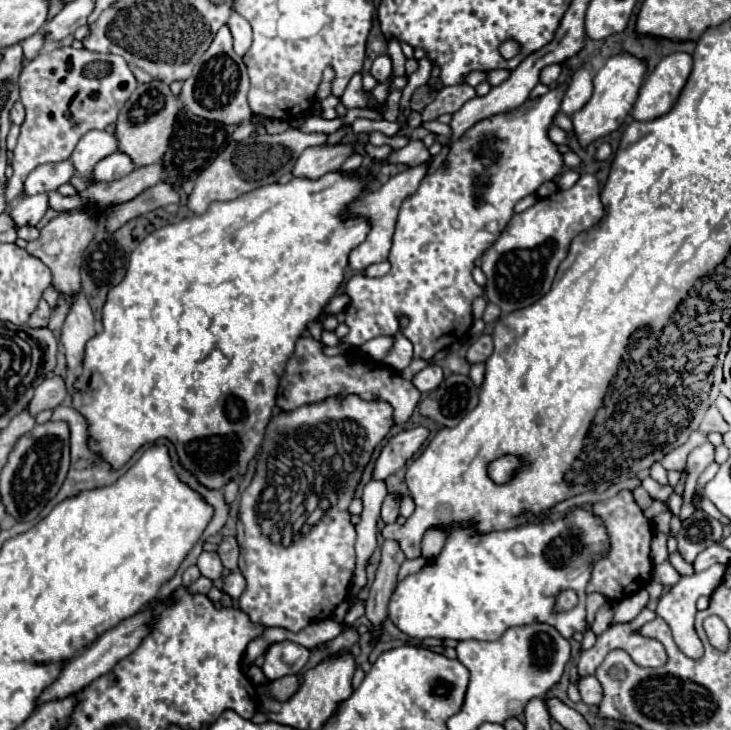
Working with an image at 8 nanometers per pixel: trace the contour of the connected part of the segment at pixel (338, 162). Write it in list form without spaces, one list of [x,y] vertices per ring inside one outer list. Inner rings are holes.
[[[334,143],[334,145],[316,145],[308,147],[294,165],[296,177],[308,177],[318,179],[328,171],[336,171],[342,167],[342,163],[354,153],[352,143]]]

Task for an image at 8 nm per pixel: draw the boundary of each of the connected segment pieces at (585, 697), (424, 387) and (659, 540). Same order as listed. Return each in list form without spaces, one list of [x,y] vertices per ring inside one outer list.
[[[586,675],[586,677],[578,677],[576,687],[582,695],[582,701],[586,705],[598,705],[602,701],[602,685],[598,683],[598,679],[594,675]]]
[[[428,365],[426,369],[422,369],[414,379],[412,379],[412,383],[416,385],[416,389],[418,391],[434,391],[440,383],[442,383],[442,379],[444,379],[444,373],[442,373],[442,369],[438,367],[438,365]]]
[[[656,531],[654,537],[652,537],[652,551],[650,551],[650,557],[652,557],[652,563],[654,565],[660,565],[662,561],[668,559],[668,547],[666,547],[666,535]]]

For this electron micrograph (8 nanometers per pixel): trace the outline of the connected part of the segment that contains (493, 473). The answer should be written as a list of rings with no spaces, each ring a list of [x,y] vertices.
[[[502,455],[490,463],[488,475],[494,483],[504,485],[510,479],[514,479],[514,475],[520,471],[520,467],[522,467],[522,459],[518,455]]]

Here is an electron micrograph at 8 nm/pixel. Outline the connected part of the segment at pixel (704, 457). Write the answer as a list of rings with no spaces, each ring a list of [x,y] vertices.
[[[706,441],[700,447],[696,447],[690,453],[688,465],[686,465],[688,481],[686,481],[686,491],[684,491],[684,507],[680,511],[682,519],[686,519],[686,517],[690,517],[694,513],[694,509],[692,509],[692,495],[694,495],[694,489],[696,489],[696,479],[712,461],[714,461],[714,445],[710,441]]]

